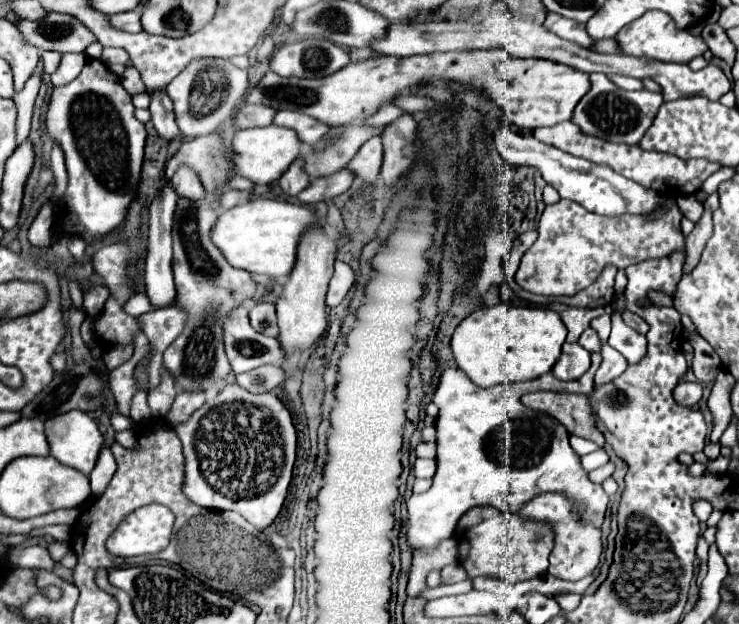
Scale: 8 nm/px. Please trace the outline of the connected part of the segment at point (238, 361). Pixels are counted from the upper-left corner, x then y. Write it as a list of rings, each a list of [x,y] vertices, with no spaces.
[[[242,305],[234,309],[224,323],[226,355],[236,375],[252,371],[260,365],[276,365],[286,357],[278,339],[266,337],[252,329],[248,311],[248,305]]]

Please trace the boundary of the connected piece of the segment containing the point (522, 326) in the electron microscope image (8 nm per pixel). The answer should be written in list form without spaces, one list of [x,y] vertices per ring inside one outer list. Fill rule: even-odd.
[[[498,303],[470,313],[452,335],[452,353],[458,369],[462,369],[476,385],[492,387],[500,383],[532,381],[552,369],[566,341],[566,325],[552,309],[516,307]]]

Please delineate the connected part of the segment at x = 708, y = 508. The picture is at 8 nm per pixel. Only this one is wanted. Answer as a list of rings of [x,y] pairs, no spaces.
[[[696,499],[694,505],[692,505],[692,509],[694,509],[694,515],[696,515],[700,521],[706,521],[706,519],[710,517],[710,513],[712,513],[712,505],[710,505],[706,499]]]

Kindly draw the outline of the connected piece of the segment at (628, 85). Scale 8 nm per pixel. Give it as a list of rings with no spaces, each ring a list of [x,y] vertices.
[[[612,75],[610,81],[614,85],[618,85],[620,89],[628,89],[628,91],[638,91],[642,89],[642,83],[638,79],[630,79],[630,77],[620,77],[620,75]]]

